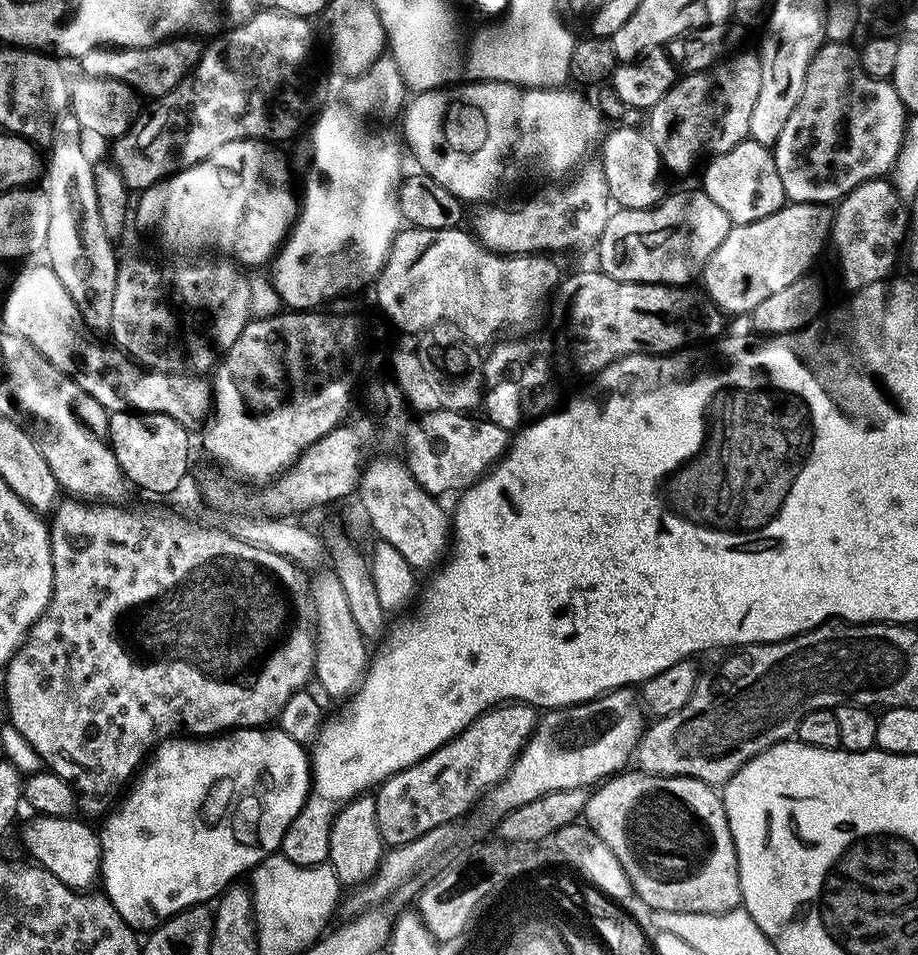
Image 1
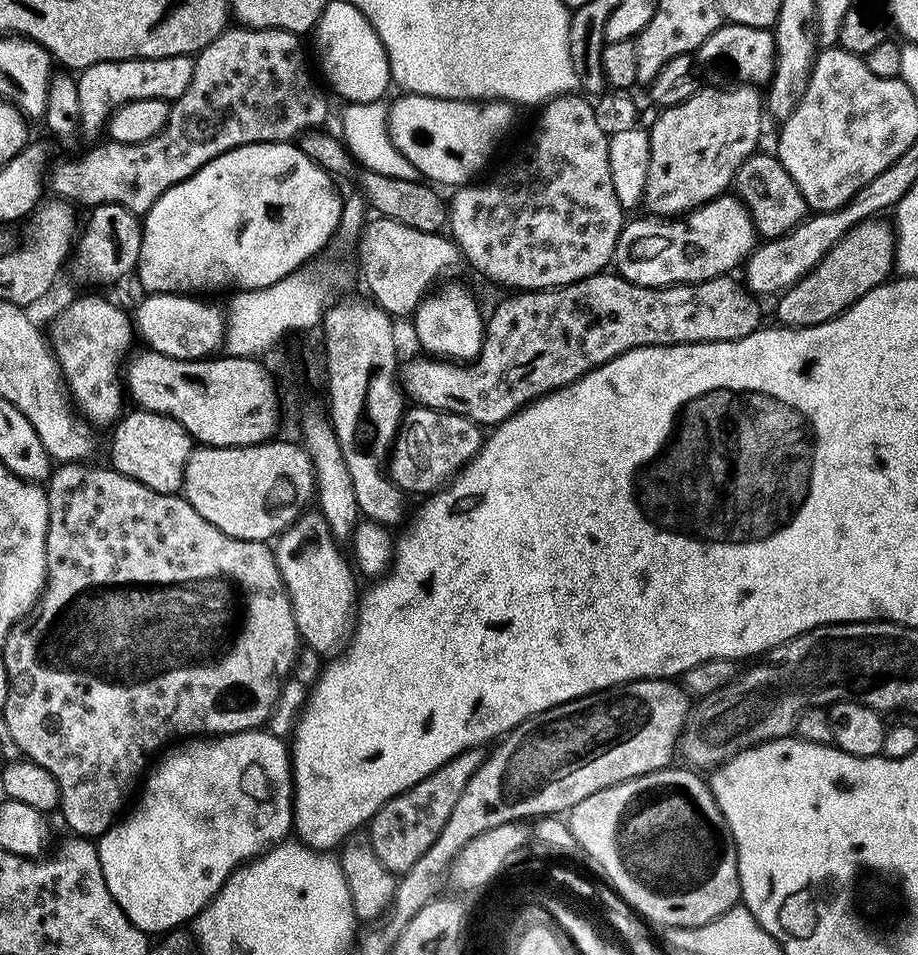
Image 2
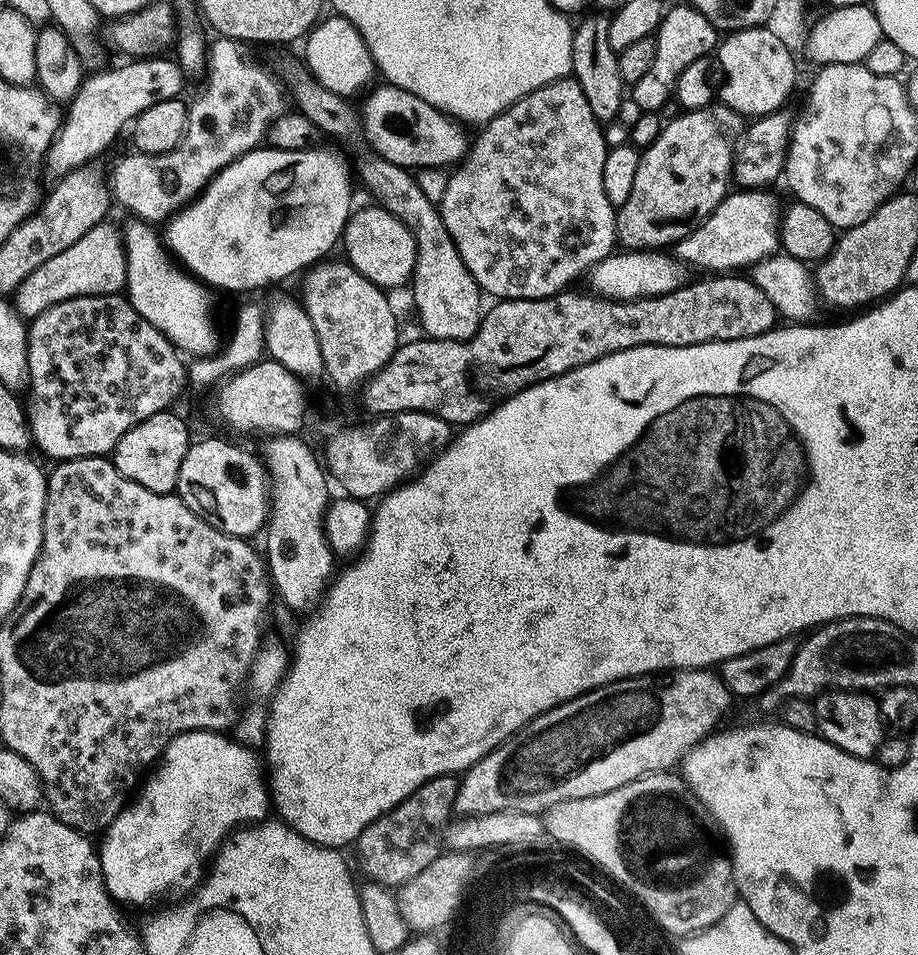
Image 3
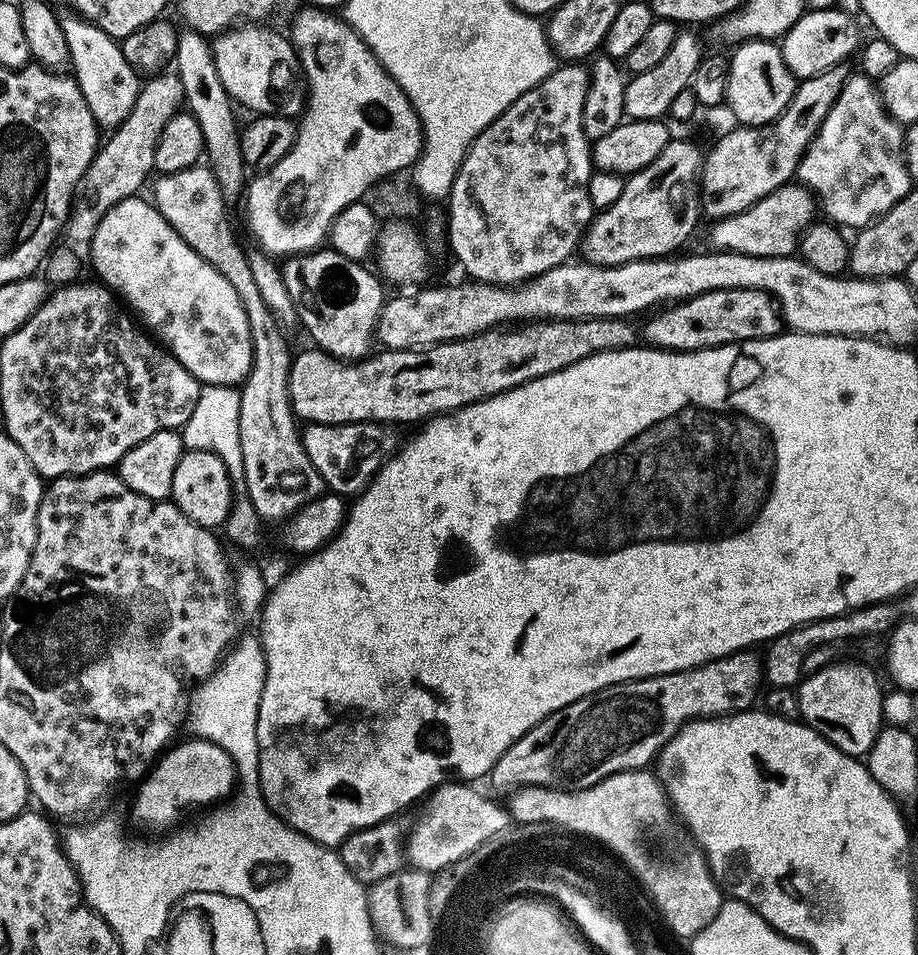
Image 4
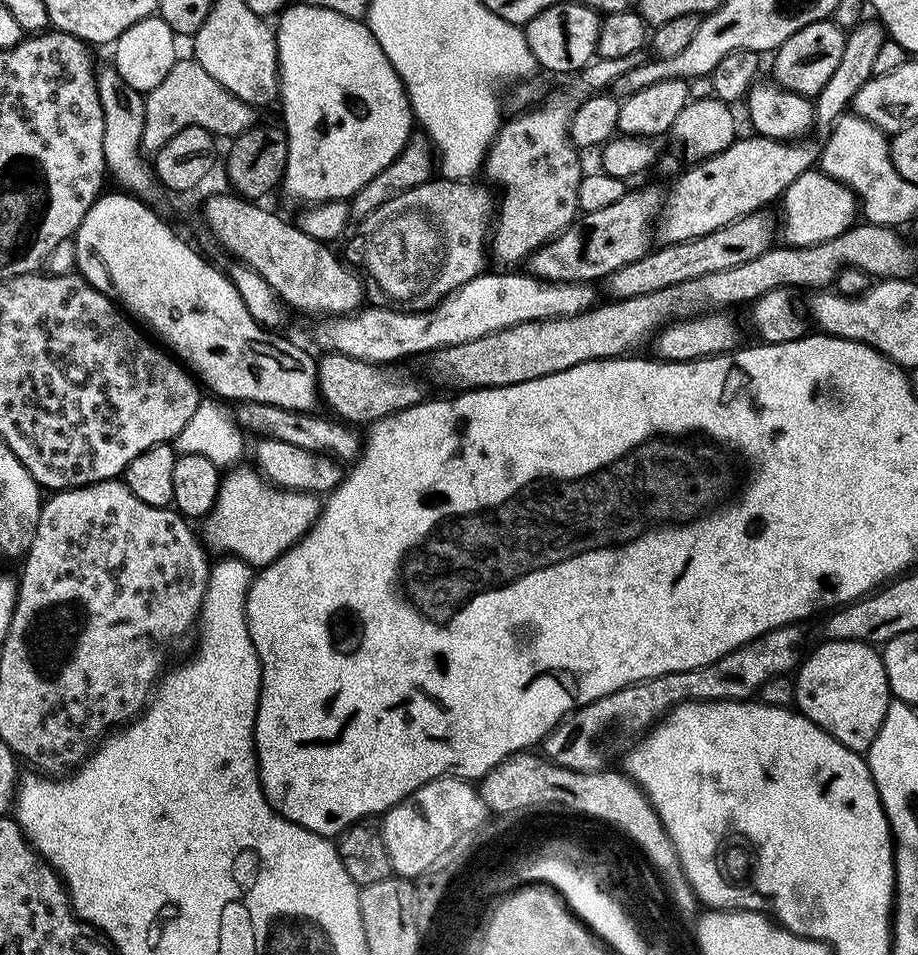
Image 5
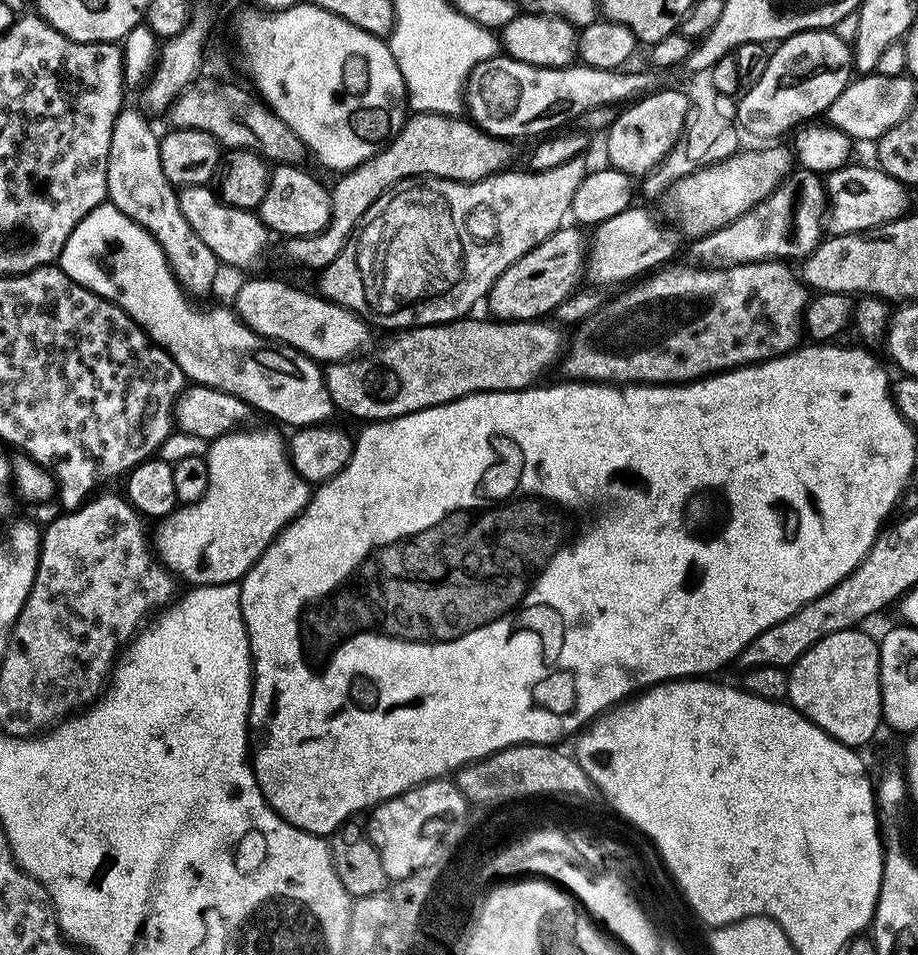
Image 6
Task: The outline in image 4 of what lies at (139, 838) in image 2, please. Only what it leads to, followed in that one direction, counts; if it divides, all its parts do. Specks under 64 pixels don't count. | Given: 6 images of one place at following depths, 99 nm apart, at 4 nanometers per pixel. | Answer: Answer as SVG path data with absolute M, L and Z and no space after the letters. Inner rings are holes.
M195 738L179 744L169 747L144 777L142 792L136 802L137 818L144 824L160 826L163 830L175 829L181 823L180 815L191 804L215 805L231 797L238 784L236 763L229 752L222 750L222 746Z

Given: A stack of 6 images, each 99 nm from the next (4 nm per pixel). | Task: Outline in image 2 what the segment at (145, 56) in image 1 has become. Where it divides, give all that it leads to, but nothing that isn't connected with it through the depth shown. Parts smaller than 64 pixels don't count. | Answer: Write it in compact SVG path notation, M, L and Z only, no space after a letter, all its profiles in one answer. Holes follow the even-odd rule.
M191 56L157 60L111 60L98 62L83 69L76 81L80 103L80 128L83 131L103 133L108 117L130 100L158 98L174 101L184 93L186 86L190 86L190 78L193 74L194 60Z

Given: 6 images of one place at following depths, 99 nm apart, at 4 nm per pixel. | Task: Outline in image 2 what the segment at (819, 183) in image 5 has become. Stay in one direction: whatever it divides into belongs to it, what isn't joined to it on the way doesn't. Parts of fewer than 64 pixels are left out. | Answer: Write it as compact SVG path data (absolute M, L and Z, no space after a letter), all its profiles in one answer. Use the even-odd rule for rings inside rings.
M732 194L718 196L679 218L647 219L629 219L625 223L624 229L620 231L614 257L615 271L638 286L666 288L669 284L696 284L700 280L713 280L716 276L731 273L731 268L739 269L758 244L758 233L752 225L747 206Z

